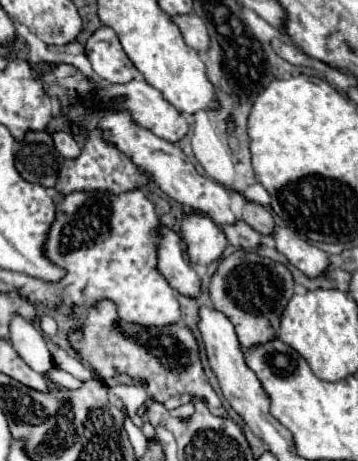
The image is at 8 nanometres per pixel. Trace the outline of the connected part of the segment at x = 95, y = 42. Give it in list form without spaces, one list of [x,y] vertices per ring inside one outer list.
[[[101,27],[89,37],[89,45],[85,45],[85,55],[91,61],[95,75],[109,83],[129,83],[141,77],[139,69],[125,55],[111,27]]]

